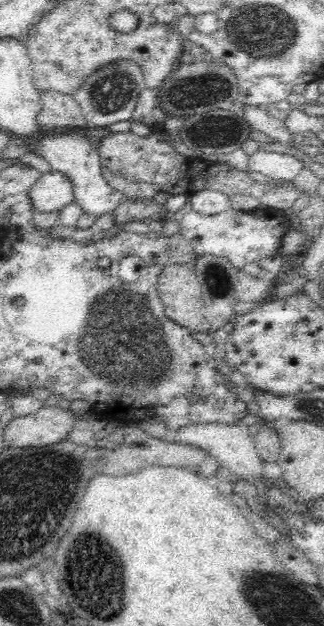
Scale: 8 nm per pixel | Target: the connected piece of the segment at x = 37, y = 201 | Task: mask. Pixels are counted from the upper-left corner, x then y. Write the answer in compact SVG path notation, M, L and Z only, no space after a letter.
M51 170L42 174L29 189L29 199L35 212L59 211L73 202L73 184L64 173Z

